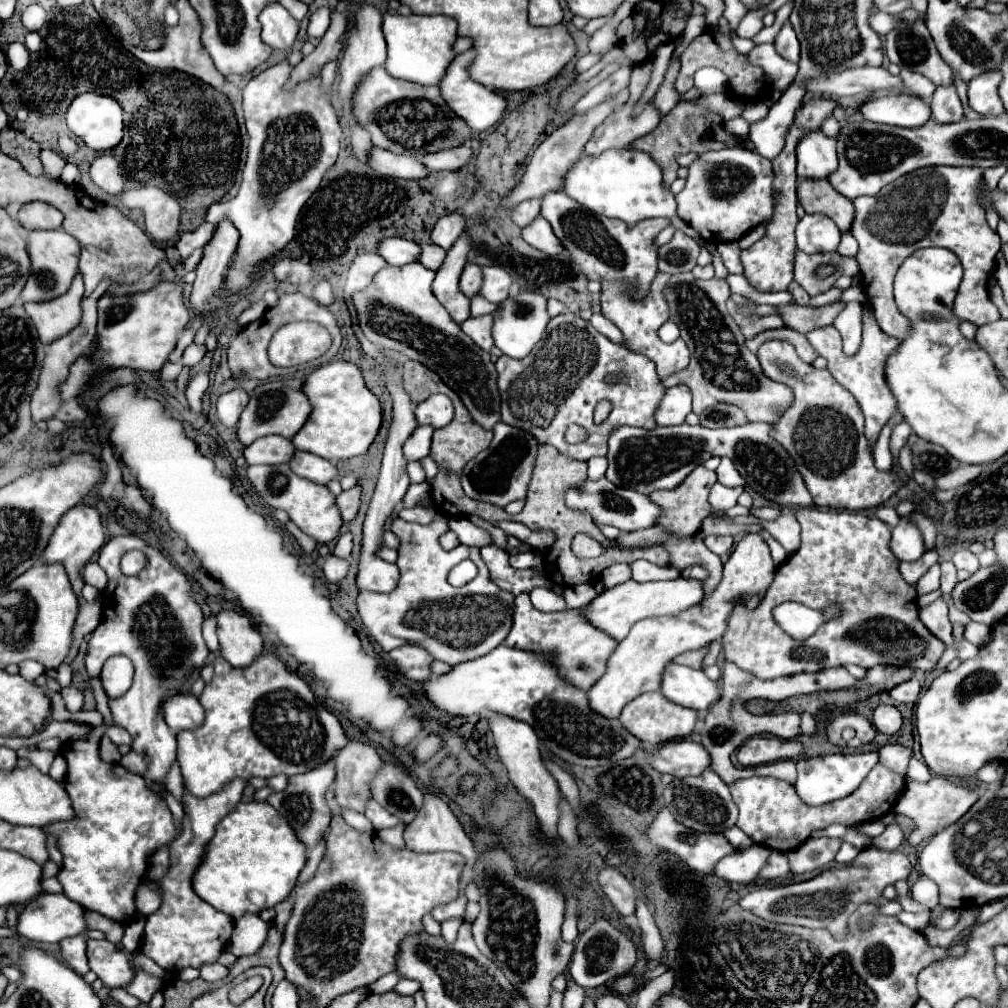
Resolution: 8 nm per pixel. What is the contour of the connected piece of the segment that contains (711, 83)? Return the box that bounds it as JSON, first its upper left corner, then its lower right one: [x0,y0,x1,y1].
[693,67,727,95]

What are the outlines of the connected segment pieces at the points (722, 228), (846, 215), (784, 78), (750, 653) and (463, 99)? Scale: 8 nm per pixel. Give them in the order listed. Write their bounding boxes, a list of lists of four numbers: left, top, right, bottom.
[[677,147,773,243],[797,179,855,233],[747,45,798,91],[723,507,945,679],[439,49,507,131]]

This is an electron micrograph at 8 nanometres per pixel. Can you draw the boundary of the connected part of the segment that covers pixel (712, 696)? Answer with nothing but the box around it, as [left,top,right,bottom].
[661,663,721,711]

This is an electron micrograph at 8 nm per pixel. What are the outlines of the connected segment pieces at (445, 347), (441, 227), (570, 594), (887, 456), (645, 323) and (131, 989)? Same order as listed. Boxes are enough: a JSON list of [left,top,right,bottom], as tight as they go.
[[355,263,501,431],[431,213,465,249],[565,583,603,611],[873,415,903,471],[601,271,690,377],[127,967,163,1003]]

